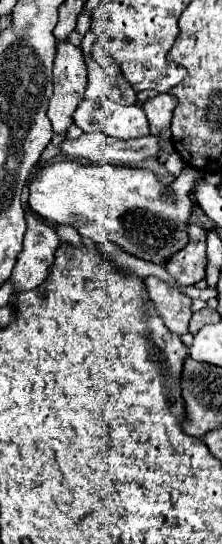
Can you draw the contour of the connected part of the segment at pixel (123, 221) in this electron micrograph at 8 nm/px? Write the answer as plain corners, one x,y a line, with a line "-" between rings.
62,160
54,164
42,166
38,176
30,184
30,208
40,214
42,218
56,222
56,224
70,224
74,226
80,236
92,242
112,242
120,246
124,252
150,260
154,264
164,266
176,252
186,248
188,244
188,220
192,216
194,202
190,200
190,188
202,174
198,170
186,168
176,182
162,184
158,176
144,168
128,168
128,166
110,166
110,164
98,164
98,166
82,166
74,160

